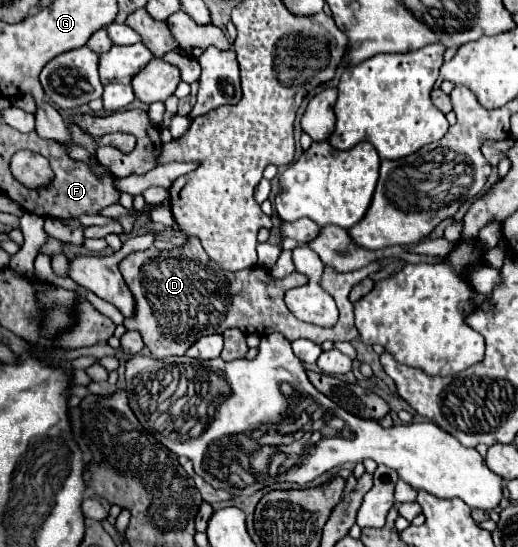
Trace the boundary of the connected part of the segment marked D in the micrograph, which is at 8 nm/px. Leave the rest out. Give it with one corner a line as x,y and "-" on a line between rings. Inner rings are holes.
189,237
185,245
171,251
159,251
155,247
147,251
133,251
119,263
119,271
137,303
133,317
125,319
123,325
129,331
139,331
151,355
157,359
185,355
185,351
197,339
211,333
223,333
231,327
237,327
243,333
279,331
289,341
309,339
319,345
327,339
353,341
359,333
353,323
353,303
349,303
349,291
355,283
363,281
379,269
379,263
369,263
367,267
349,273
337,273
331,267
325,267
319,283
321,287
327,287
327,293
335,299
339,321
329,329
315,327
311,323
299,321
283,303
285,291
301,285
301,273
295,271
283,279
273,279
269,269
259,265
243,271
221,271
221,267
217,267
217,263
213,263
203,251
199,239

